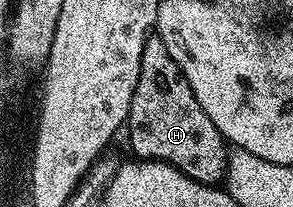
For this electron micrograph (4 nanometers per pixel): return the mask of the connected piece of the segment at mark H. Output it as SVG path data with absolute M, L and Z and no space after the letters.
M156 35L147 38L139 59L139 83L135 83L135 95L131 95L127 133L128 129L134 158L165 161L201 185L224 182L227 142L215 123L207 119L203 107L199 107L199 99L195 99L187 79L179 71L179 63L171 59L167 43Z

